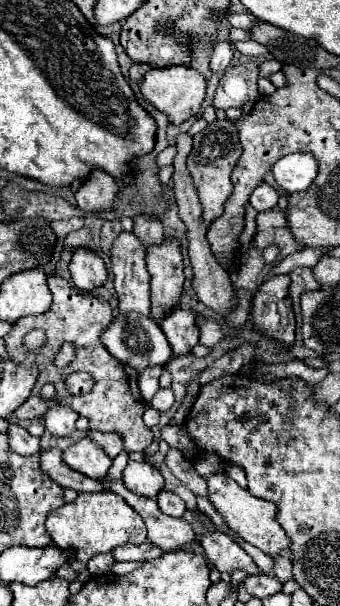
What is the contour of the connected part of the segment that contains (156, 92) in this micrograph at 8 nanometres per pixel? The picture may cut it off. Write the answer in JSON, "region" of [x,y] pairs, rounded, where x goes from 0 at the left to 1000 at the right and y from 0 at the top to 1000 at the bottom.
{"region":[[[547,109],[453,112],[453,116],[435,116],[435,122],[424,125],[412,139],[412,152],[435,172],[447,172],[453,178],[465,178],[476,188],[494,191],[500,205],[535,205],[541,198],[565,195],[588,182],[588,172],[606,158],[606,132],[594,122]]]}

